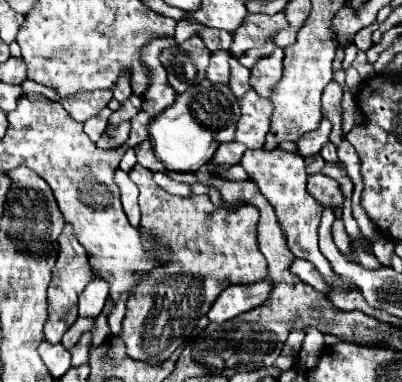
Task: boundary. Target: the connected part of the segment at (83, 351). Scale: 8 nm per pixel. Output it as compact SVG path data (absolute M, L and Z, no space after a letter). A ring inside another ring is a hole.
M85 332L79 342L69 350L71 352L71 360L73 360L73 366L81 366L81 364L87 364L89 362L89 348L91 348L91 332Z

